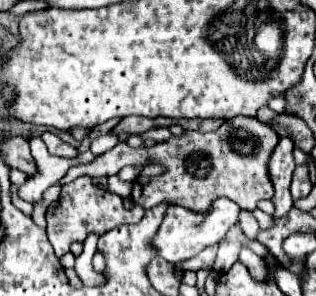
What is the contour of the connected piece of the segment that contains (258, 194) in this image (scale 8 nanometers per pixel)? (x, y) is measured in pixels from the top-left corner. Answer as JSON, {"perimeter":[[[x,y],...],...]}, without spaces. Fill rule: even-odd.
{"perimeter":[[[235,116],[225,120],[215,132],[183,132],[181,136],[173,136],[167,142],[155,144],[153,148],[131,148],[129,144],[119,142],[113,150],[95,158],[91,164],[69,168],[57,184],[65,186],[83,174],[109,177],[116,175],[120,166],[157,160],[157,164],[165,166],[167,172],[157,178],[149,178],[147,184],[133,184],[131,198],[145,210],[167,202],[193,212],[205,212],[213,200],[221,196],[235,200],[243,210],[255,210],[259,200],[273,198],[273,184],[267,176],[267,162],[277,142],[279,136],[271,126],[259,122],[257,118]]]}

